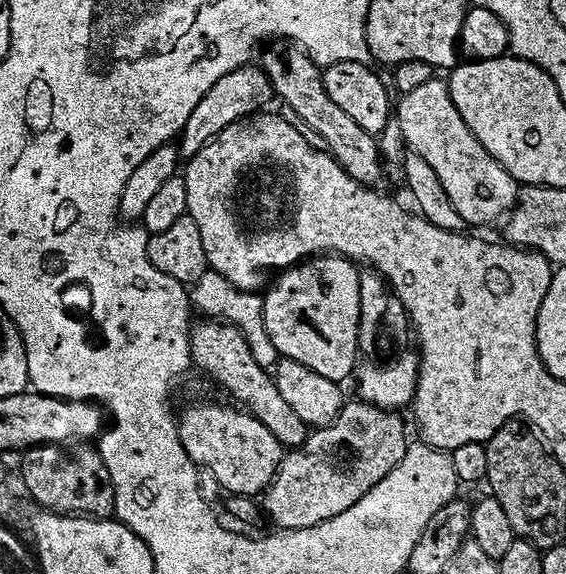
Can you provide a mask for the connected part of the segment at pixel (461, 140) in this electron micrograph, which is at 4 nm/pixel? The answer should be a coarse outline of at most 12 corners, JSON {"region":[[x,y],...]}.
{"region":[[434,76],[400,95],[404,145],[470,227],[504,219],[519,183]]}

